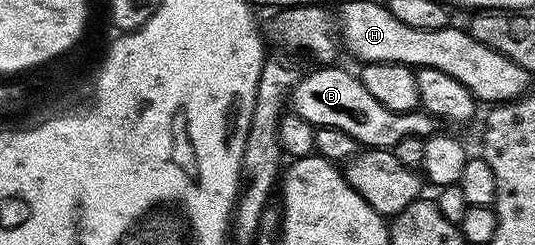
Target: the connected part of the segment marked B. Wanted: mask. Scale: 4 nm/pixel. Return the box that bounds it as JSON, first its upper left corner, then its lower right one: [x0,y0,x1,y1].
[290,67,436,162]

